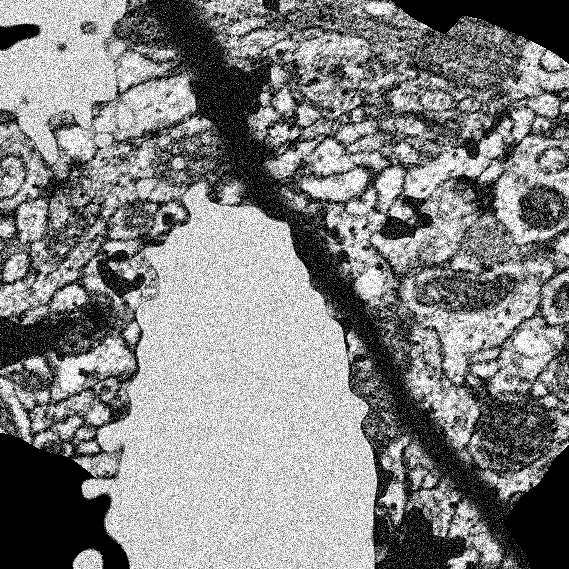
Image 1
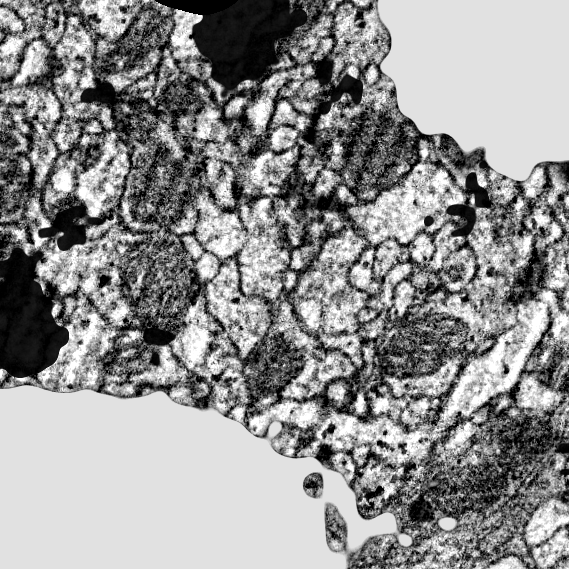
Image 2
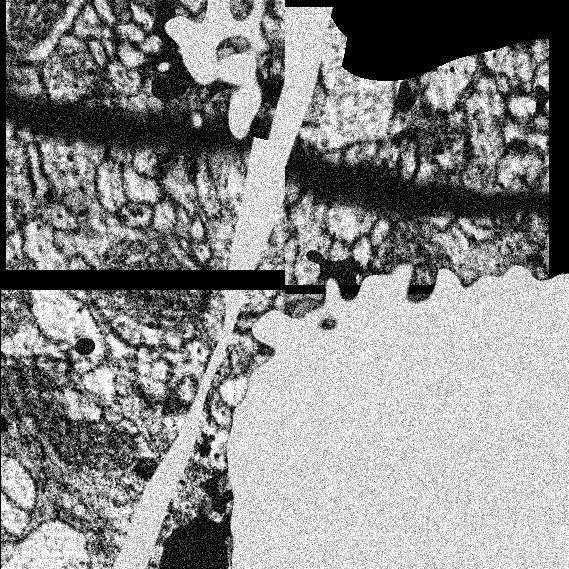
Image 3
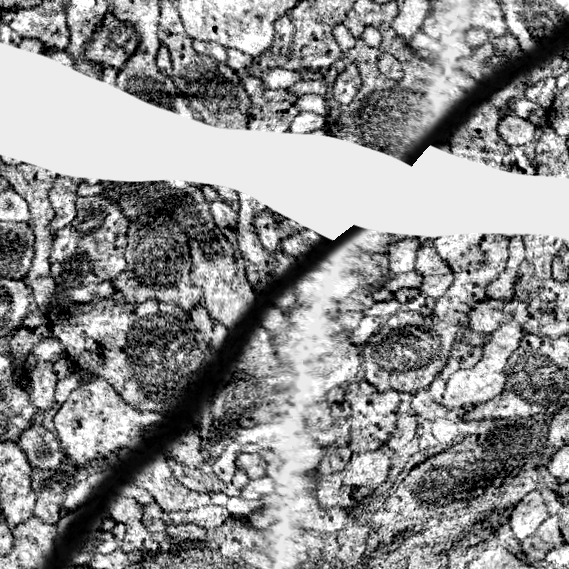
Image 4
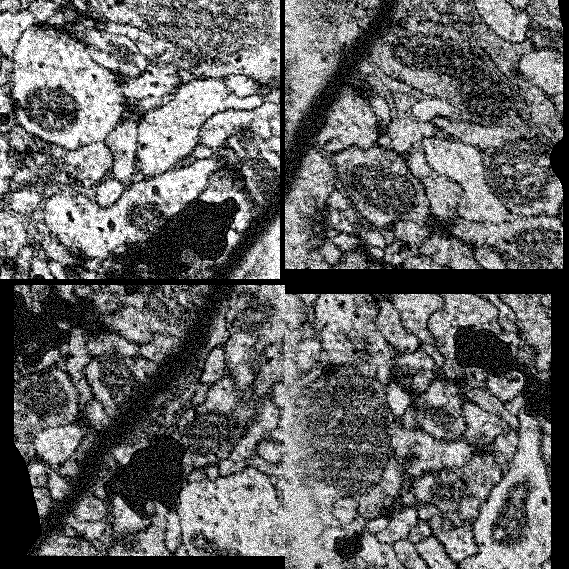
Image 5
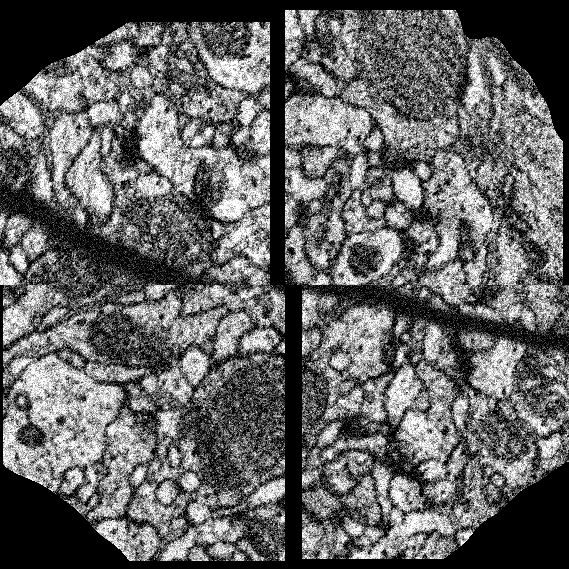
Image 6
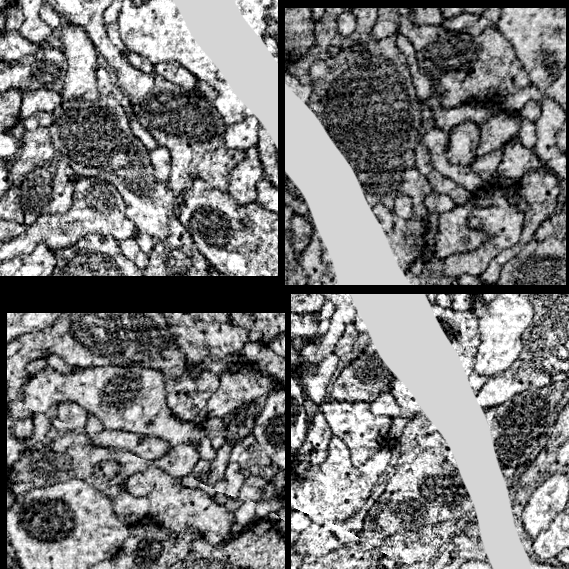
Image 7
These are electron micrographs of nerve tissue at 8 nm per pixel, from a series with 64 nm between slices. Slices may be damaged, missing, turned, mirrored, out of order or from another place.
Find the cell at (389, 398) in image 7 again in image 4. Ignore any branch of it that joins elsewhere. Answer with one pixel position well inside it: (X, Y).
(423, 405)

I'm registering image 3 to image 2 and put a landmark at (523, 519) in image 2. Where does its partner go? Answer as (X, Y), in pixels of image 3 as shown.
(34, 480)

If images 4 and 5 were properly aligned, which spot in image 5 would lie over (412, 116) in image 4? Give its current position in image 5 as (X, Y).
(358, 450)

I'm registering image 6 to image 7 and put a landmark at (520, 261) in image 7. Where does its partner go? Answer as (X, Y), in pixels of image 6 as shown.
(471, 428)

